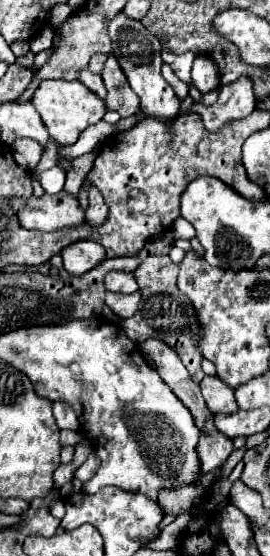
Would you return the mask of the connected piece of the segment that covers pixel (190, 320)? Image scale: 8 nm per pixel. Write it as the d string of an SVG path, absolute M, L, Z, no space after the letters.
M168 255L148 257L140 263L140 267L136 269L136 281L142 291L142 301L138 305L136 315L130 319L124 319L122 327L124 327L124 333L128 333L128 337L136 343L146 341L148 337L158 337L166 343L174 343L174 349L176 349L178 357L182 359L182 363L188 367L192 379L196 383L200 383L204 377L204 373L200 369L202 355L194 345L194 339L196 339L194 335L198 333L198 321L196 321L196 313L194 313L192 303L188 301L188 297L184 297L178 291L178 285L176 285L178 269L180 267Z

